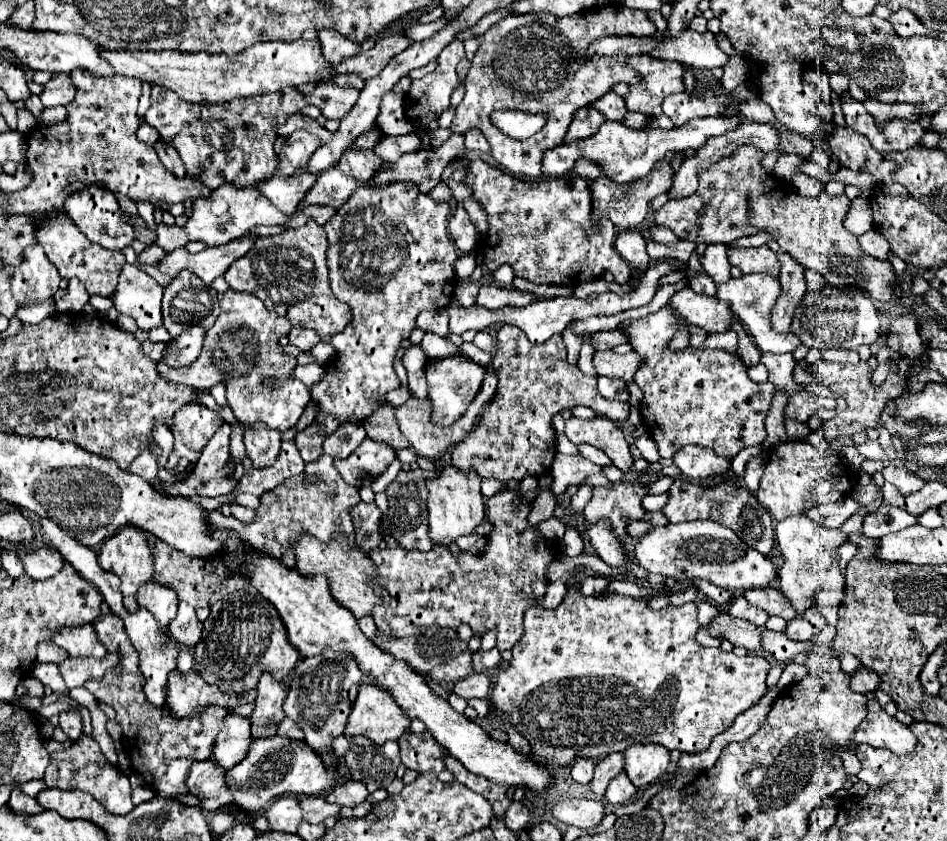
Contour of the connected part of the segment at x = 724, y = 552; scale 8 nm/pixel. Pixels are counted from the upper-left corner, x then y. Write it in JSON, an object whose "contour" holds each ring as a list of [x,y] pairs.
{"contour":[[[680,522],[656,526],[652,532],[642,536],[636,544],[636,562],[652,574],[672,576],[676,580],[686,578],[706,578],[712,584],[726,590],[748,590],[748,588],[766,588],[778,578],[778,566],[766,556],[748,548],[718,522]]]}

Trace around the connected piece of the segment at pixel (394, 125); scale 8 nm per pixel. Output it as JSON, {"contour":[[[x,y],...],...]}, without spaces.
{"contour":[[[390,90],[382,98],[378,120],[376,120],[386,136],[400,136],[400,134],[414,132],[412,128],[406,128],[404,112],[405,98]]]}

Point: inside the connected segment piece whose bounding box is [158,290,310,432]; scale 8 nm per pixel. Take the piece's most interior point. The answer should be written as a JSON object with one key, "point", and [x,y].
{"point":[242,350]}

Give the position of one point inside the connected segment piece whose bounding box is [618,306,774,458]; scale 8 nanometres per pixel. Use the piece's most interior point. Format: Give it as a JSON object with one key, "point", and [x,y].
{"point":[698,396]}

